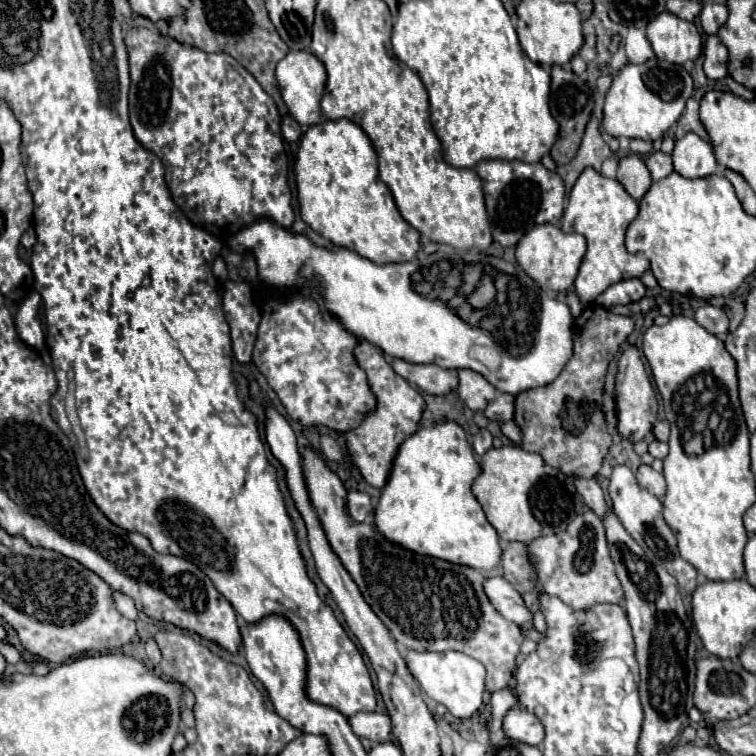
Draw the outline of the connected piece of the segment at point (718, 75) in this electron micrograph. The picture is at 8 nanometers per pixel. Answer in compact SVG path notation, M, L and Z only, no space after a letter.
M710 35L704 45L704 73L712 81L720 81L726 77L728 49L718 39L718 35Z

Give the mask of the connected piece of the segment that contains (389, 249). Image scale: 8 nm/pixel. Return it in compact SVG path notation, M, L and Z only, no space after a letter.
M348 119L312 125L296 155L300 215L316 233L374 263L406 263L420 249L420 233L402 219L388 187L378 177L378 157L366 133Z

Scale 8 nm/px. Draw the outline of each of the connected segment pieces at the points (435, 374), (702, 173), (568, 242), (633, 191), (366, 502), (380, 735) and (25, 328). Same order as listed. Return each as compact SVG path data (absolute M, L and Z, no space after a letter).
M394 359L392 367L406 381L418 385L424 393L430 395L448 395L458 387L458 377L454 377L452 371L440 369L436 365L416 365L402 359Z
M688 133L682 139L678 139L672 157L674 171L678 171L686 179L708 177L718 171L712 147L706 141L702 141L696 133Z
M536 225L516 245L518 265L534 279L542 289L566 293L572 289L578 275L578 267L586 253L586 239L578 233L564 233L558 225Z
M628 155L628 157L620 159L616 179L624 185L624 189L636 201L640 201L646 195L646 191L650 189L650 185L652 185L650 171L646 169L644 159L640 155Z
M350 491L348 493L348 513L354 517L354 521L362 523L368 517L372 517L374 507L370 501L368 493L360 493L360 491Z
M356 713L354 717L348 717L348 723L360 739L370 739L376 743L384 743L392 731L390 717L382 713Z
M32 291L22 301L22 305L20 305L18 313L16 313L16 329L18 329L18 335L34 351L42 351L46 346L42 323L38 319L40 302L42 302L40 294Z

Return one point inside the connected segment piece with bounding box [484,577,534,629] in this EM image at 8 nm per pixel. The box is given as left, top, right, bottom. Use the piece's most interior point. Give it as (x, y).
(503, 596)

